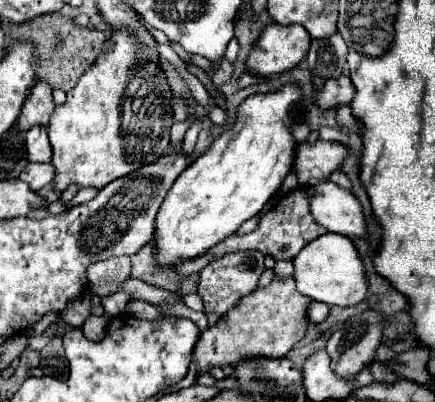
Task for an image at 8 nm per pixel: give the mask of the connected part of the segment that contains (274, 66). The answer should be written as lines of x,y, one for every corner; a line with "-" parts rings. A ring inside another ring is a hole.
270,24
262,30
246,60
246,66
258,76
288,72
306,56
310,42
310,34
298,24
286,28
280,24

